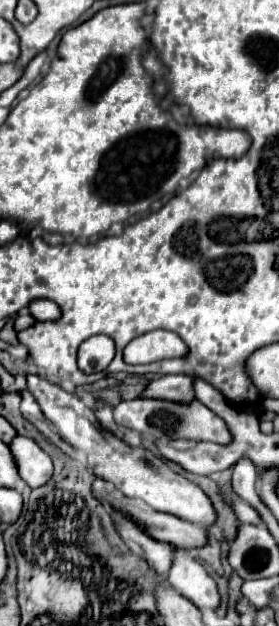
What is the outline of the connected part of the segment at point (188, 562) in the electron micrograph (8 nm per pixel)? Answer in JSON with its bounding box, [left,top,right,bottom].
[167,548,221,610]

